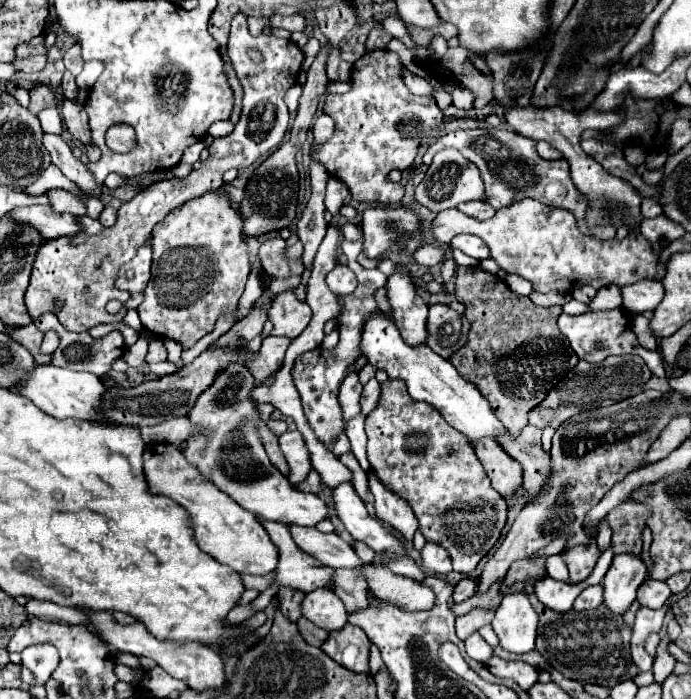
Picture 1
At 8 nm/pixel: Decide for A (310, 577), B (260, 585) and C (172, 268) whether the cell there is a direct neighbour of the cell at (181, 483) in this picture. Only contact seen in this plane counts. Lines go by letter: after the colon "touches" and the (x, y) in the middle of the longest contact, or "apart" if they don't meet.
A: touches (272, 543)
B: touches (257, 574)
C: apart

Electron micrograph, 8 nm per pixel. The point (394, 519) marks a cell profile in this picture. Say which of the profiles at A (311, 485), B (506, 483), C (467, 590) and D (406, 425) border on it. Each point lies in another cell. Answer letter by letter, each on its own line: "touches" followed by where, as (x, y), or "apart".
A: apart
B: apart
C: apart
D: touches (398, 497)

